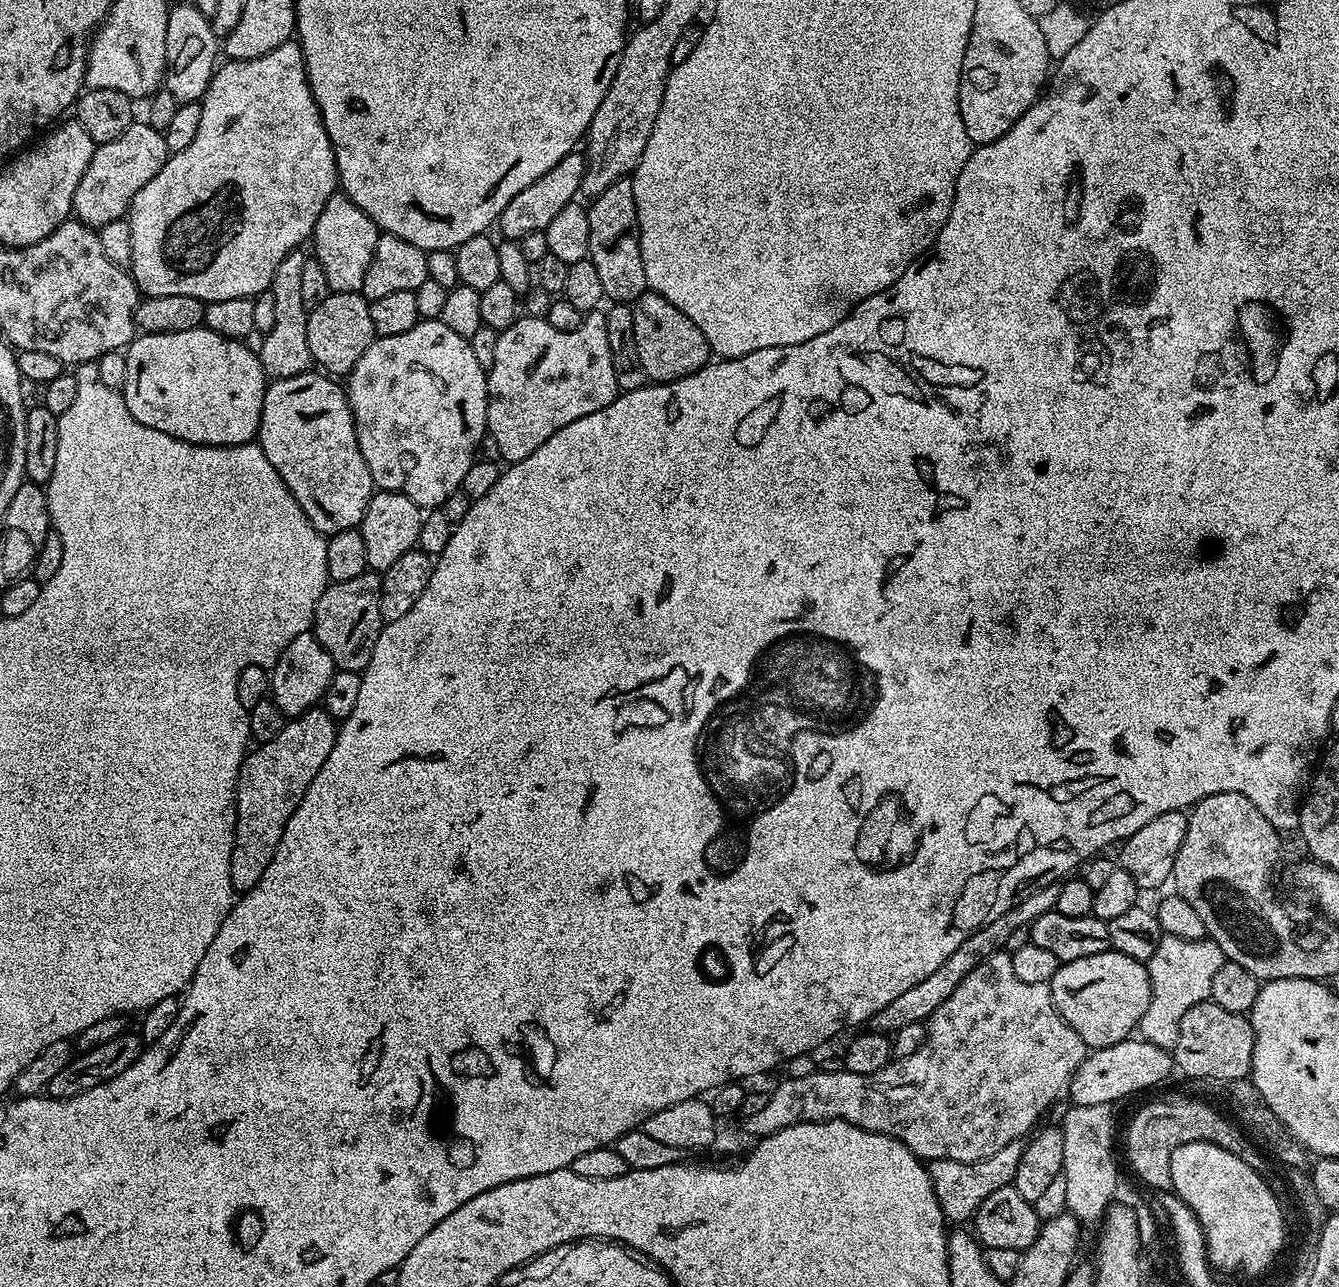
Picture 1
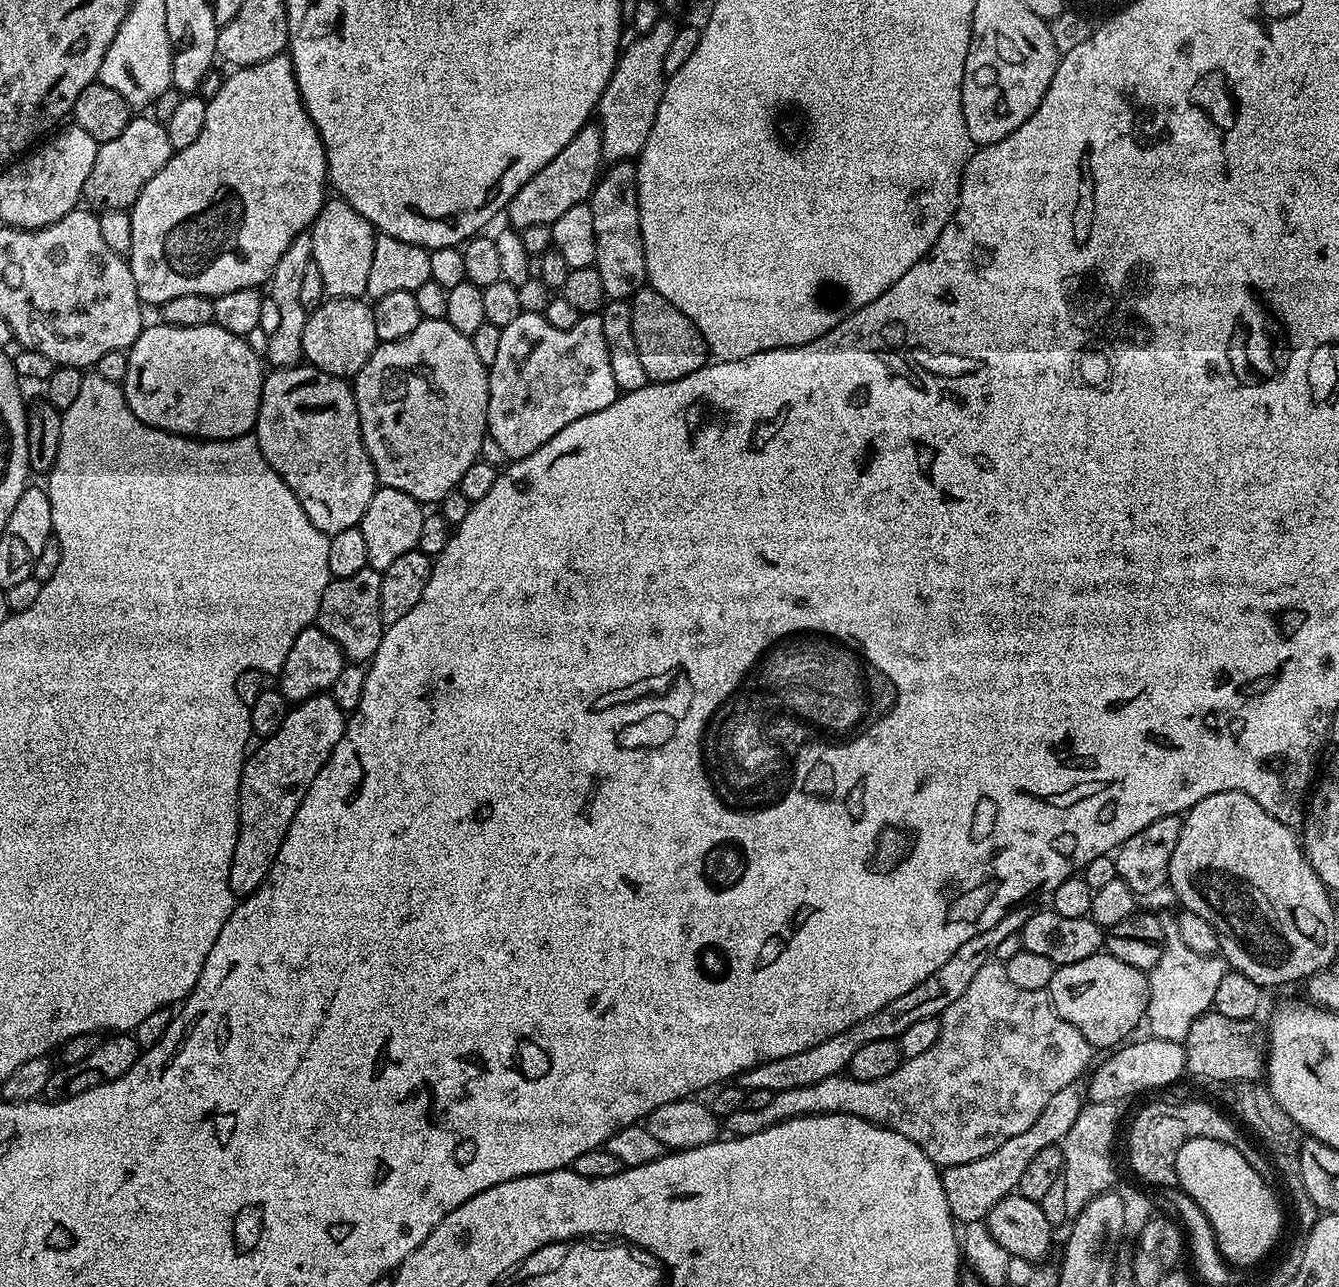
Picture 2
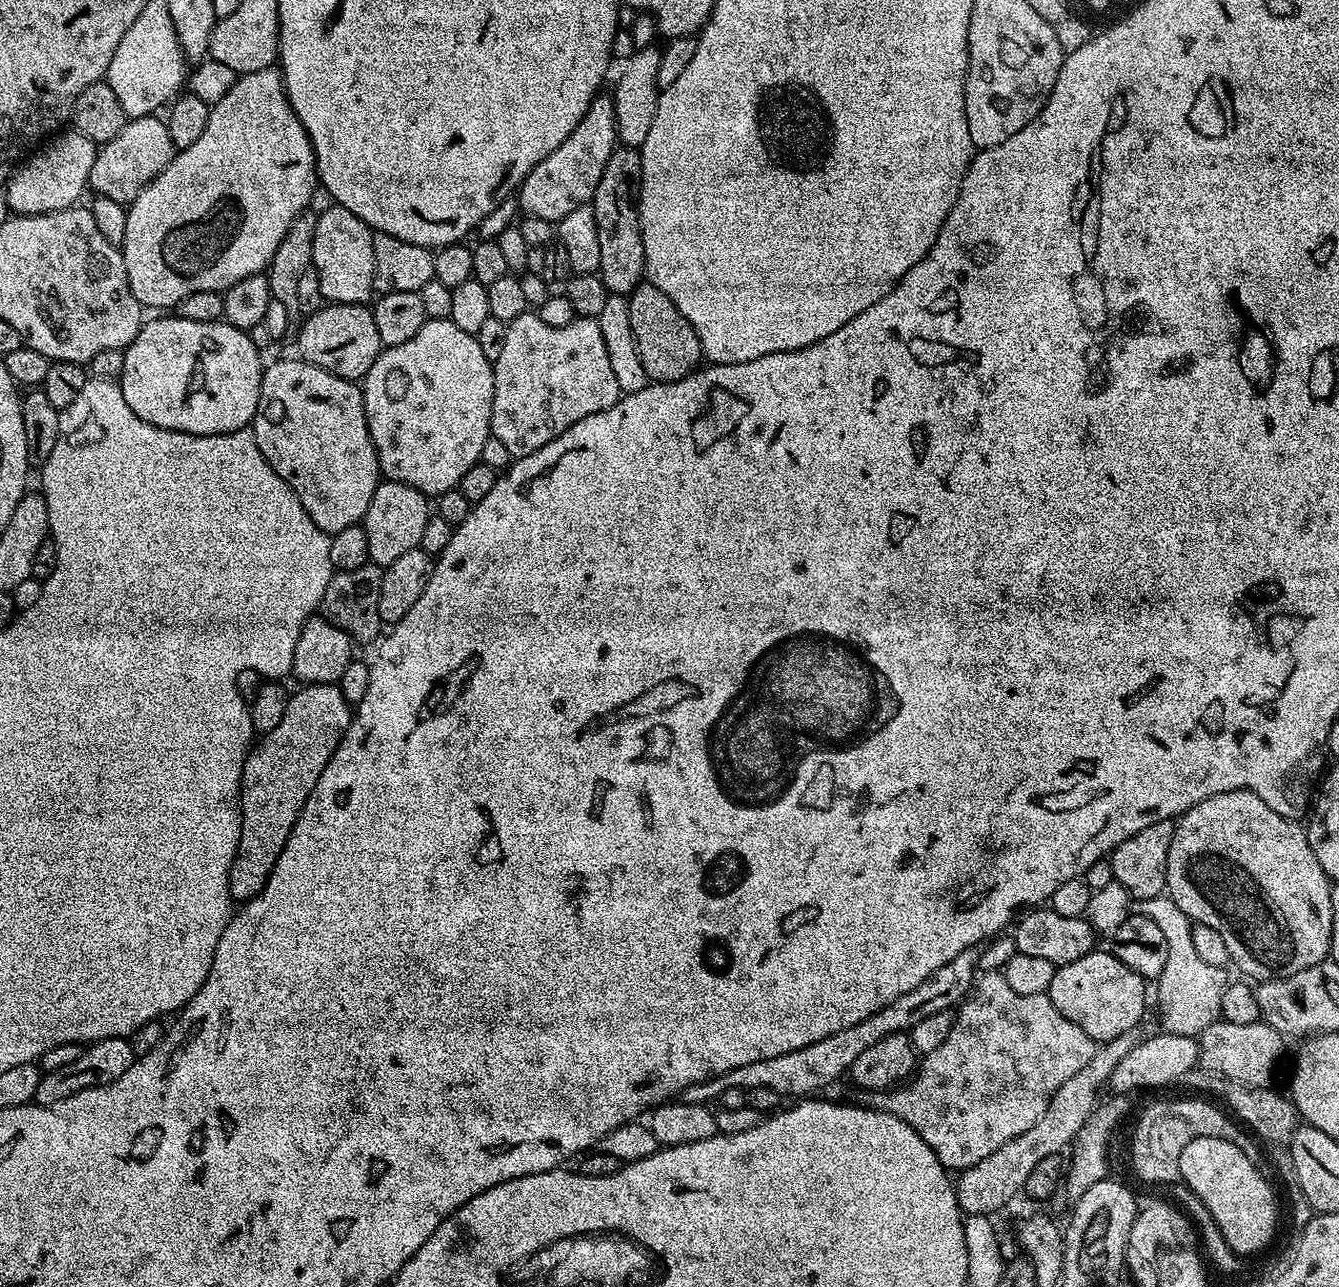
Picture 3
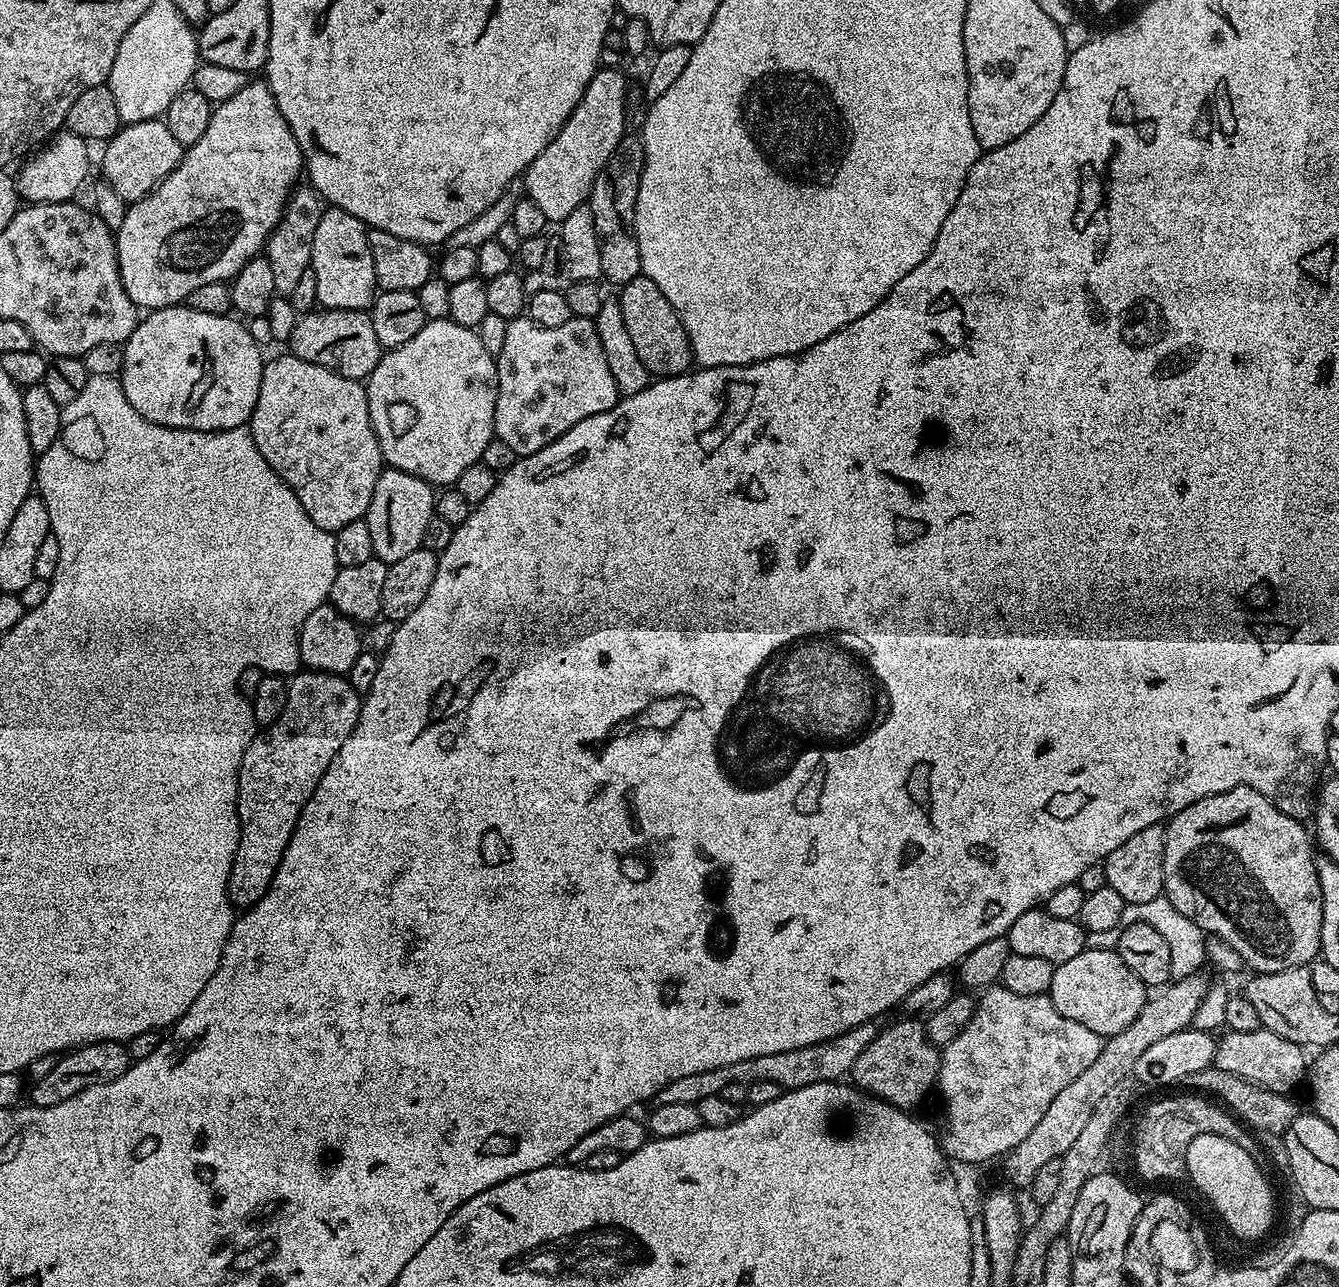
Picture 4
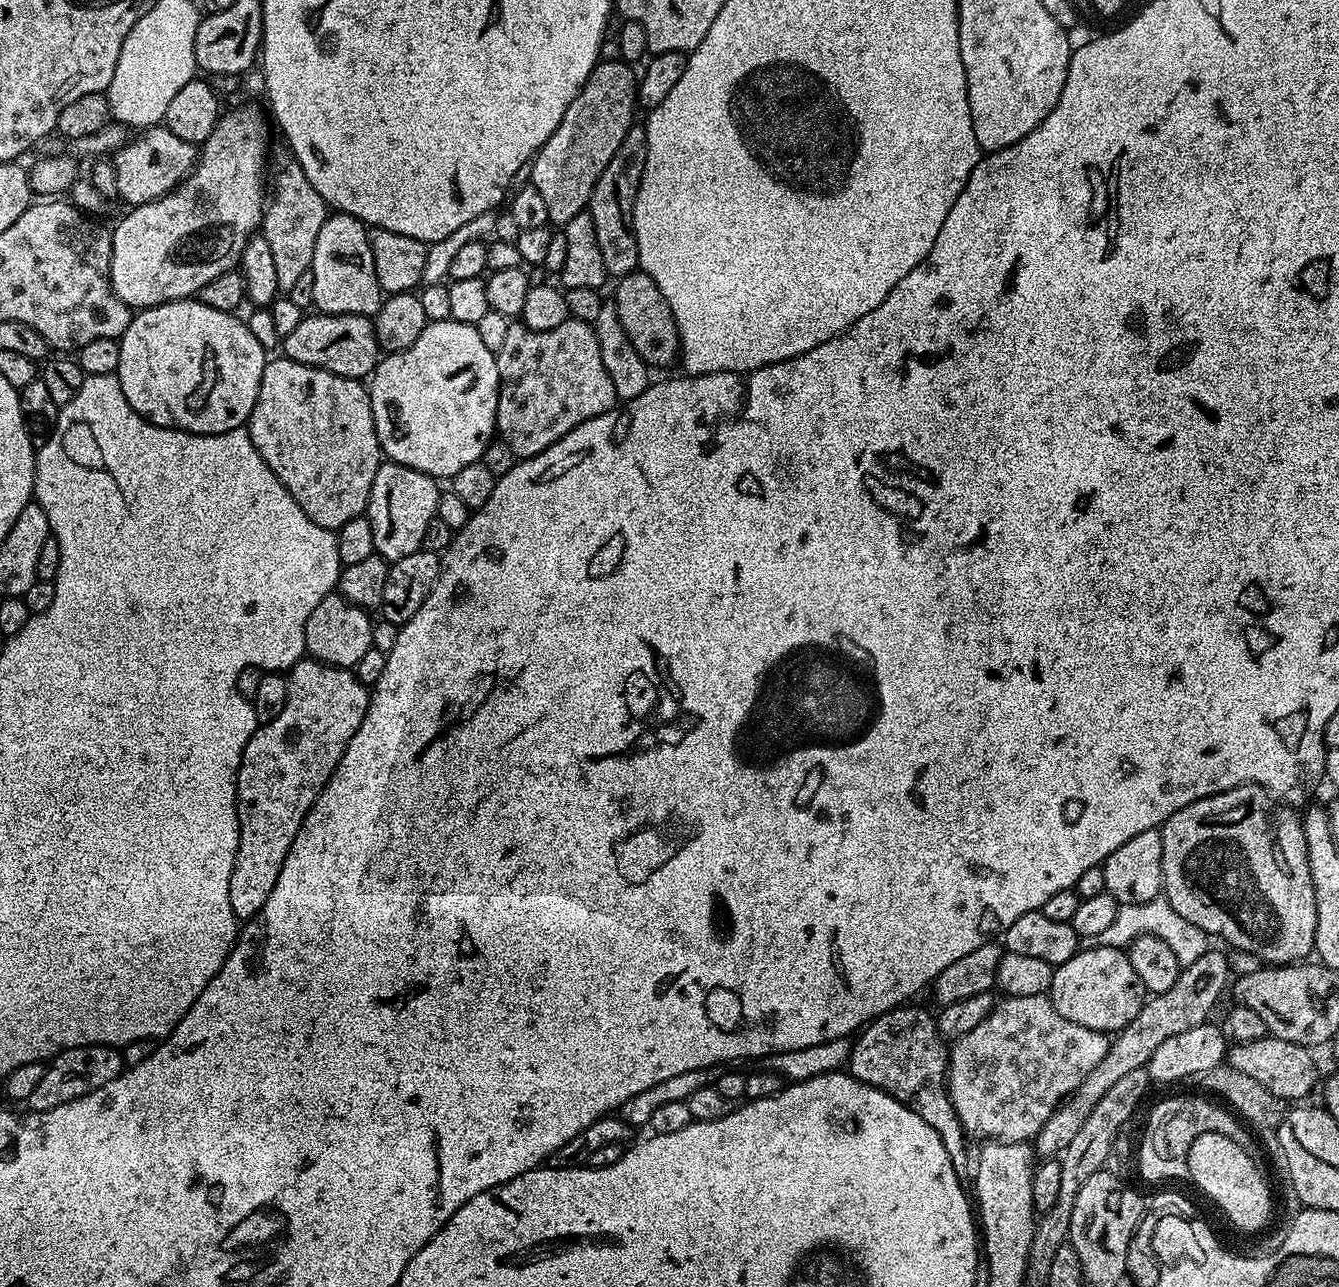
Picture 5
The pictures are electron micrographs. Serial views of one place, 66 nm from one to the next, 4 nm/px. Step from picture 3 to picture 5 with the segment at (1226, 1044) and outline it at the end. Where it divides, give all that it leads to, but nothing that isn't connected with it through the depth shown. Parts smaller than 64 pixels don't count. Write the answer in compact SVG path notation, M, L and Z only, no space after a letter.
M1269 1034L1254 1042L1233 1043L1226 1060L1234 1070L1239 1070L1260 1082L1280 1101L1300 1102L1303 1101L1300 1100L1303 1096L1310 1095L1315 1088L1316 1091L1318 1088L1318 1080L1316 1084L1316 1060L1308 1052L1311 1051L1305 1045L1286 1042L1282 1038Z

